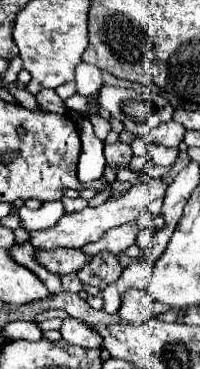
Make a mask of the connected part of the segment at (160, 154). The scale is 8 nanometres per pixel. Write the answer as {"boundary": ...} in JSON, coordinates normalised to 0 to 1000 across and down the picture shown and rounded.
{"boundary":[[[760,385],[740,407],[740,428],[770,434],[770,444],[790,450],[860,450],[890,428],[890,401],[840,401],[840,396]]]}

